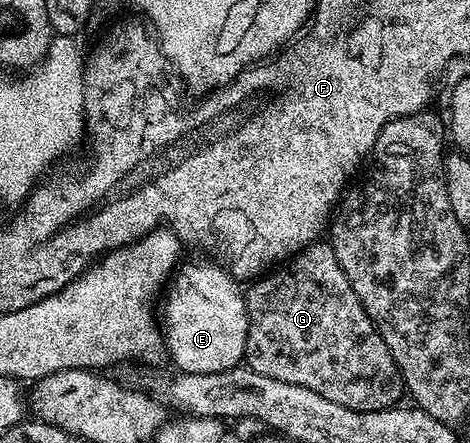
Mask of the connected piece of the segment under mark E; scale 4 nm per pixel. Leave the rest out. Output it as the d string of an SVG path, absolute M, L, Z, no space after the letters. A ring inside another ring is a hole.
M182 262L167 287L163 334L168 358L173 358L173 367L189 373L219 373L238 366L245 358L245 342L249 328L249 314L245 308L245 291L242 284L234 279L220 263Z

